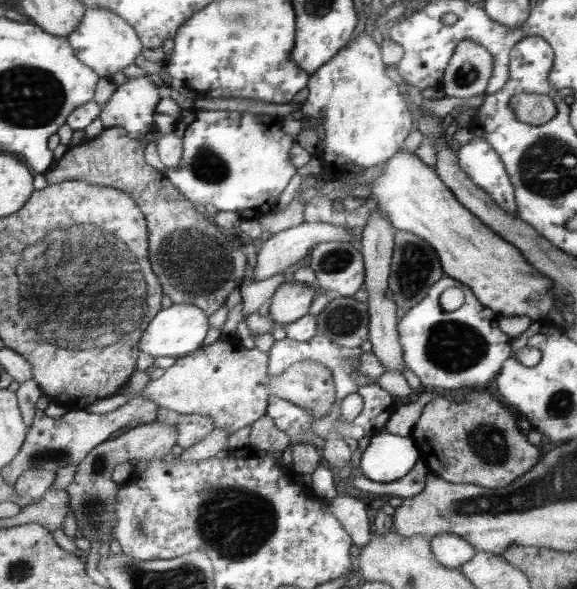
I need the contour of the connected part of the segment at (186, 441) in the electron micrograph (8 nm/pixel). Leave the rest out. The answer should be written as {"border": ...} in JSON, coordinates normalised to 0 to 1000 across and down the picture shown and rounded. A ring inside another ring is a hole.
{"border":[[[279,693],[274,698],[270,715],[279,715],[282,722],[302,722],[310,730],[308,756],[317,762],[341,756],[371,727],[360,706],[317,705],[289,693]]]}

